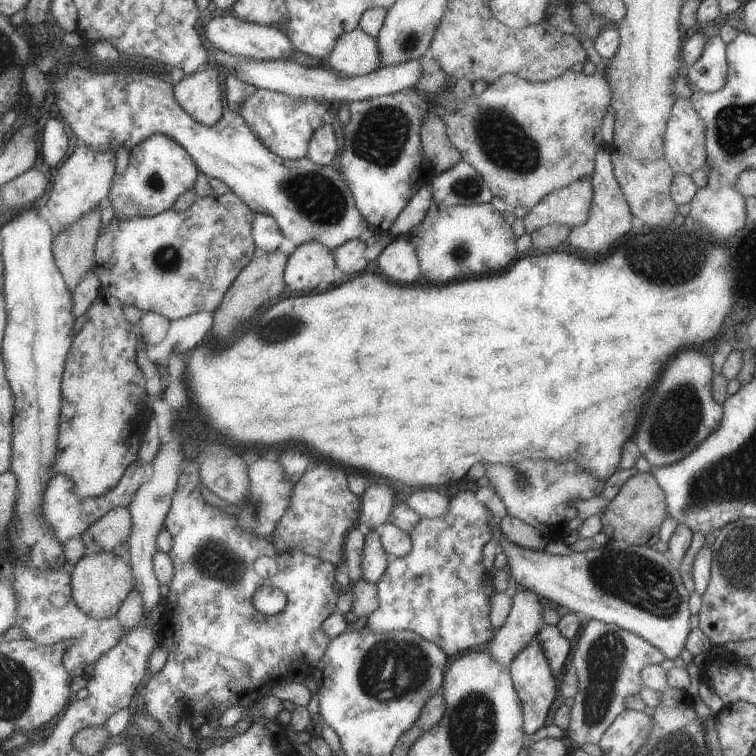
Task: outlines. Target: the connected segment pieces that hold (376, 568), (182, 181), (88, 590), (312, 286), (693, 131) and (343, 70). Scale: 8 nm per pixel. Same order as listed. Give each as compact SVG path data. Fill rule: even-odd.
M379 528L364 532L364 547L362 548L363 581L375 583L383 574L389 555L383 550L379 535Z
M158 134L140 143L131 151L127 170L114 178L109 200L116 210L116 216L123 218L150 217L173 209L175 203L188 190L195 190L198 184L198 164L173 137Z
M103 551L94 555L85 554L75 566L70 568L74 599L81 610L84 610L94 619L108 619L114 617L122 604L130 596L136 586L134 568L119 555Z
M307 241L290 255L285 278L291 290L313 292L335 284L339 275L336 256L330 246L321 241Z
M679 97L670 108L663 152L674 173L690 175L706 162L705 125L689 99Z
M361 29L342 34L325 63L341 75L356 77L379 68L379 51L376 38Z

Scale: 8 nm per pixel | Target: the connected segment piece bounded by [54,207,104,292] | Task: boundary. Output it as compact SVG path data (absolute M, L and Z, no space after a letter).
M98 207L55 237L55 258L73 292L97 265L96 246L103 224L102 208Z

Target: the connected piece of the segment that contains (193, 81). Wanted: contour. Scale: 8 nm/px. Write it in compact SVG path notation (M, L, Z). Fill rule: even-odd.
M205 68L204 71L193 73L192 75L184 76L178 83L175 84L176 98L183 105L183 108L196 118L199 122L207 126L216 125L223 115L227 107L223 106L223 96L221 96L221 74L214 68Z

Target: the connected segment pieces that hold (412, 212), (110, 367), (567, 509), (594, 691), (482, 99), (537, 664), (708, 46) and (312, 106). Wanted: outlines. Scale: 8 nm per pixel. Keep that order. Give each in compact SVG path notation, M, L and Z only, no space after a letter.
M429 184L421 187L401 210L390 226L391 236L403 237L425 218L429 205L433 202Z
M101 293L86 312L85 326L75 336L71 345L63 379L63 410L60 425L60 456L57 473L67 473L75 483L78 495L83 498L101 496L113 490L126 470L140 458L147 422L143 412L150 409L147 384L143 370L137 364L140 338L133 332L135 325L127 318L124 304L111 295Z
M527 459L520 463L510 465L509 463L484 463L485 468L483 483L489 485L494 494L497 495L505 505L506 514L517 517L519 520L535 527L548 541L563 539L569 532L567 522L575 518L575 508L569 506L569 502L575 500L587 500L592 496L600 494L601 486L605 482L599 483L598 480L587 471L580 470L577 461L536 461Z
M590 619L573 648L570 666L575 669L577 675L578 691L573 697L570 723L564 732L564 738L571 738L571 746L591 746L591 743L598 743L613 719L626 708L625 697L637 695L645 688L640 679L640 670L665 659L659 649L638 634L611 623Z
M567 69L563 71L563 74L551 80L537 81L536 83L524 81L517 75L511 73L505 73L498 79L495 79L490 85L487 85L487 88L485 88L482 94L475 95L472 92L472 94L463 101L457 99L451 92L446 90L439 92L438 97L440 98L441 107L445 110L445 114L440 117L444 122L450 143L460 152L461 160L465 161L481 175L481 178L487 183L491 194L500 198L507 205L506 208L508 210L513 210L515 207L523 207L528 211L546 194L559 190L567 186L570 182L576 181L578 178L592 176L595 153L597 149L604 144L599 134L600 120L603 118L603 115L608 112L605 107L610 104L610 90L603 70L595 70L594 74L590 76L581 73L581 71L574 72L572 69Z
M535 638L531 639L521 652L509 663L508 671L512 680L513 688L517 693L522 706L522 729L531 734L543 727L547 710L555 696L554 674L547 664L542 648Z
M715 35L707 38L699 58L696 58L693 65L689 65L683 71L685 78L698 91L712 93L719 90L728 73L726 44L721 37Z
M259 89L237 112L249 123L269 150L286 159L302 159L310 153L310 142L316 130L324 125L327 106L315 99Z

